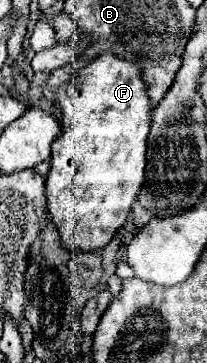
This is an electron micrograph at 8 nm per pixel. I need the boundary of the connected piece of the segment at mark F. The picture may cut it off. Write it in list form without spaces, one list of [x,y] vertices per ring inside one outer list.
[[[106,52],[92,60],[72,86],[60,86],[56,106],[62,113],[62,134],[52,144],[50,172],[46,176],[46,208],[58,228],[60,240],[70,252],[94,252],[108,246],[114,234],[124,226],[126,216],[144,184],[146,136],[150,132],[150,98],[142,82],[142,70]]]

